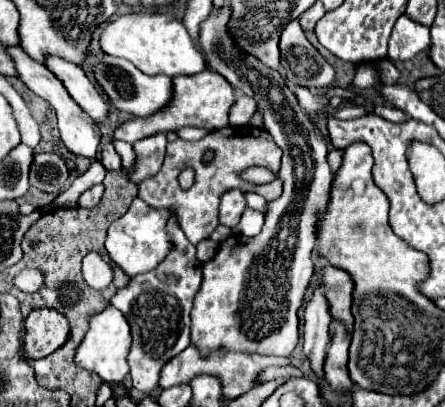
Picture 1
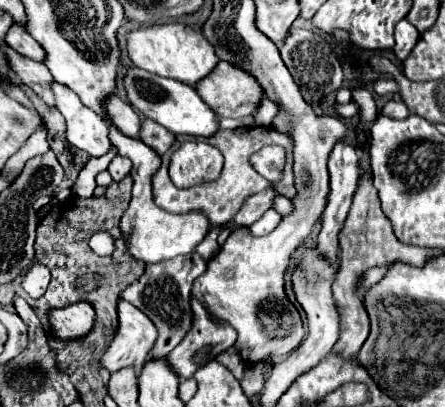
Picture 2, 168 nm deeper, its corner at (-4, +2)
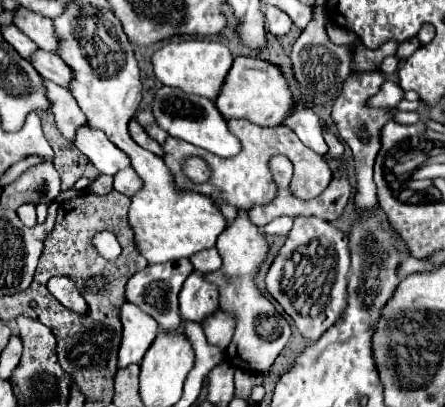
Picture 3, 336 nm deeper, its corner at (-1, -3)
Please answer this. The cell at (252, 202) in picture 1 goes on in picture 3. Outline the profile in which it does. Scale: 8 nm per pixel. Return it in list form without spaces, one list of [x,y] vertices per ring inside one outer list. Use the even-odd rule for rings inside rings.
[[[297,217],[291,233],[287,235],[285,247],[279,251],[279,255],[273,259],[273,263],[267,271],[265,285],[267,285],[267,291],[271,293],[271,297],[293,319],[293,323],[297,325],[301,335],[305,335],[307,341],[315,341],[315,337],[319,337],[319,333],[323,333],[323,329],[329,329],[335,323],[335,317],[339,317],[339,313],[343,313],[343,305],[347,299],[347,273],[349,273],[347,235],[343,231],[339,231],[337,227],[333,227],[331,223],[319,221],[317,217]],[[311,239],[317,239],[315,249],[303,249],[305,245],[309,245]]]

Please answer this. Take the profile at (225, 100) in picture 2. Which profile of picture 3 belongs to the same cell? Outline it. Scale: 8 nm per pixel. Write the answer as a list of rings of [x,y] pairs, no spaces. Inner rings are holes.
[[[235,57],[227,85],[223,85],[223,97],[215,103],[225,119],[247,119],[261,127],[279,127],[291,115],[295,97],[277,65],[257,57]]]

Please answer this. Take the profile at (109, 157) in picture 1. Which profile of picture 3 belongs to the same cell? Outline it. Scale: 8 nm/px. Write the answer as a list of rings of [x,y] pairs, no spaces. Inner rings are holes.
[[[123,169],[123,173],[115,175],[113,189],[117,189],[119,193],[123,193],[127,197],[133,197],[141,187],[143,187],[143,181],[133,169]]]

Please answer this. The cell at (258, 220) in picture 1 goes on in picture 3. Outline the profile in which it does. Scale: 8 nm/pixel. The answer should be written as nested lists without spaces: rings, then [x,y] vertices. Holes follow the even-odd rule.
[[[279,217],[279,219],[271,221],[269,225],[265,225],[265,235],[287,235],[291,225],[293,225],[293,221],[289,217]]]

